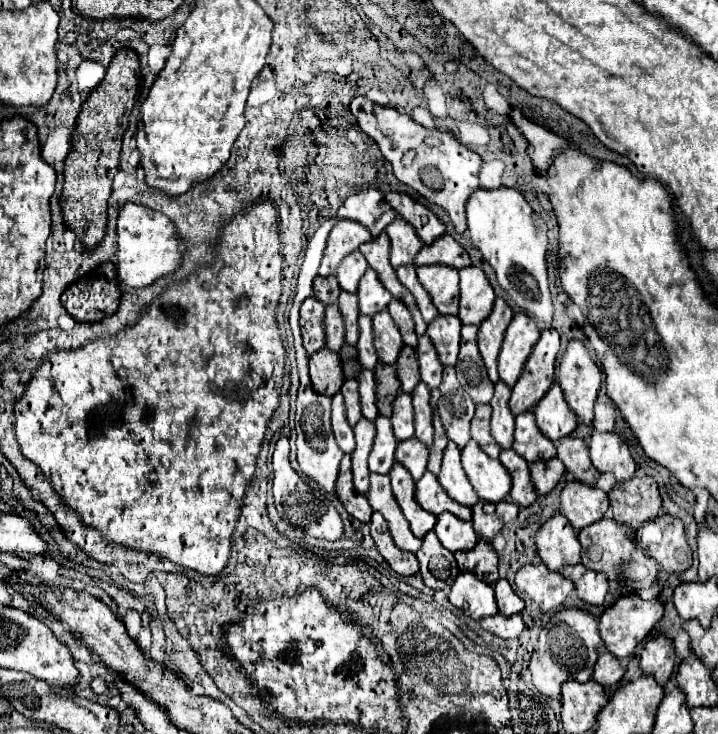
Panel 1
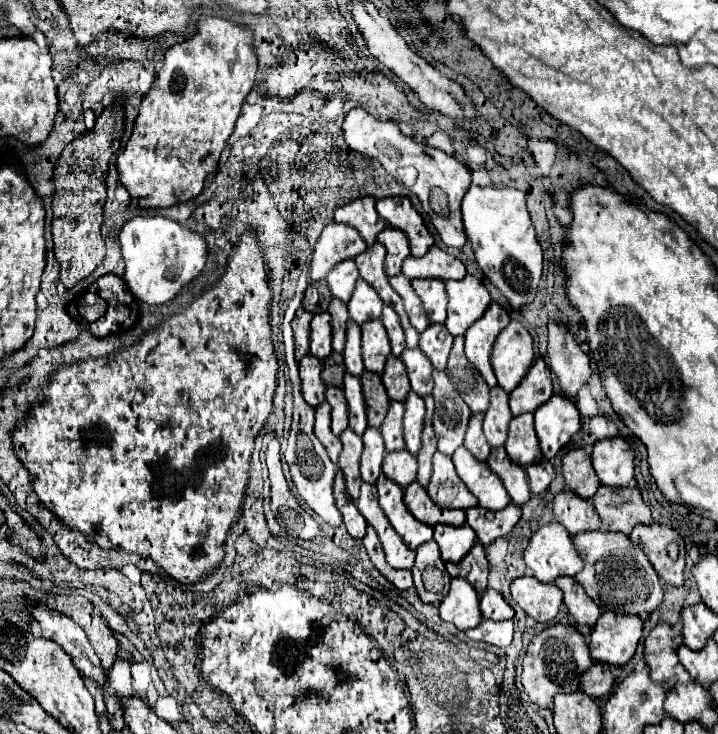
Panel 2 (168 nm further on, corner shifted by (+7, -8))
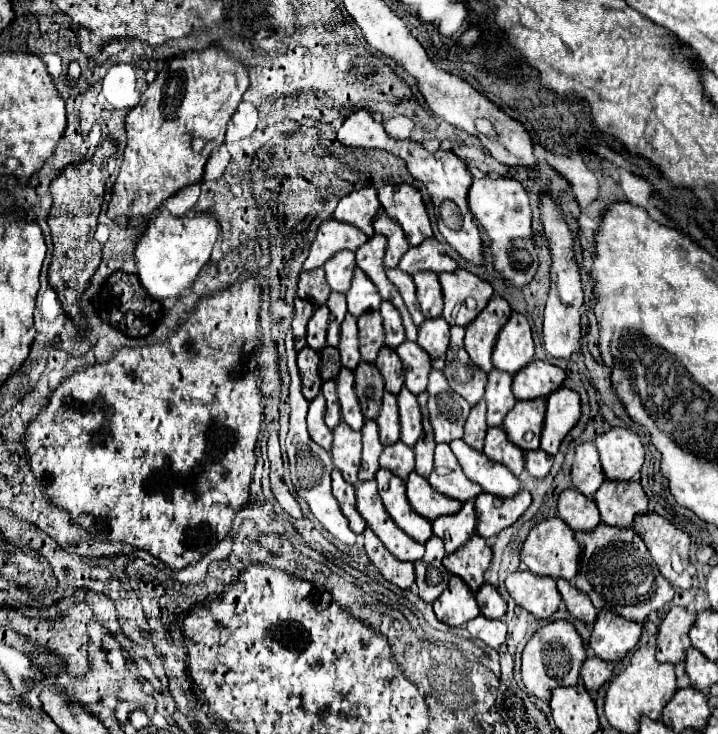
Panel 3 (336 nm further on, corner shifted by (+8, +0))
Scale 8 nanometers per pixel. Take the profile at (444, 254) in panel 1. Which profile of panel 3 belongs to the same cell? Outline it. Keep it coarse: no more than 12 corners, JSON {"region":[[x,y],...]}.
{"region":[[436,238],[412,246],[398,268],[408,274],[420,270],[456,270]]}

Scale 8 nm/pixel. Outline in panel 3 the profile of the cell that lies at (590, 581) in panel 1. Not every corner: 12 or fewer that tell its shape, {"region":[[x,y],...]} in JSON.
{"region":[[558,580],[558,592],[574,618],[596,620],[598,610],[588,596]]}

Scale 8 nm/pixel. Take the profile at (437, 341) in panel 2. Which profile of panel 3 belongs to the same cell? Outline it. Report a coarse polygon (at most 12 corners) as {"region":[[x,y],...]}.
{"region":[[444,318],[424,320],[418,346],[432,368],[444,370],[450,326]]}

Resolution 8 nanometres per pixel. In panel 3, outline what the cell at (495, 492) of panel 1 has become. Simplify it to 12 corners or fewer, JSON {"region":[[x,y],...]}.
{"region":[[450,442],[464,474],[484,492],[512,498],[520,480],[504,464]]}

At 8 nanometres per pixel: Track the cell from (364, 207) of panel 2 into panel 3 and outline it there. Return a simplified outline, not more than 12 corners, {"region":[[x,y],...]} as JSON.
{"region":[[376,188],[354,190],[334,210],[334,218],[372,238],[382,206]]}

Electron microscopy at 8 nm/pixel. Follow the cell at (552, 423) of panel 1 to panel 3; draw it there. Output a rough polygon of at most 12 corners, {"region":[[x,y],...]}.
{"region":[[570,388],[548,396],[540,448],[556,454],[580,418],[580,396]]}

